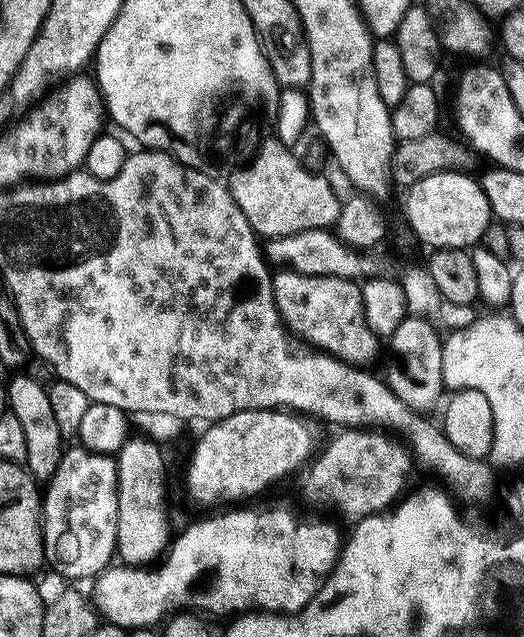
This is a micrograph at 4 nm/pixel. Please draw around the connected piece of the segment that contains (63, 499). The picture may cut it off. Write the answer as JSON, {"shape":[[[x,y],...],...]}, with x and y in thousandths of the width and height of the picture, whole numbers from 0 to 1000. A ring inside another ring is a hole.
{"shape":[[[158,699],[132,700],[115,717],[99,750],[90,754],[80,777],[80,826],[84,829],[84,874],[130,909],[181,911],[210,889],[221,871],[225,843],[225,736],[212,713],[172,708]]]}

